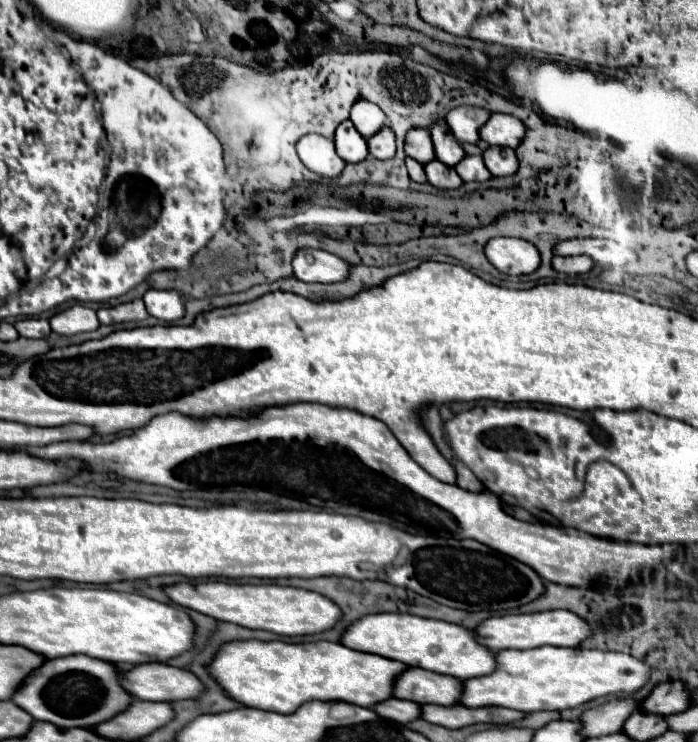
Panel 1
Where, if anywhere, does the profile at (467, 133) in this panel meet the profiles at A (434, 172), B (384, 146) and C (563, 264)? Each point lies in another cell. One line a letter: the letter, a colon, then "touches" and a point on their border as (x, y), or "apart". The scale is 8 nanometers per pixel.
A: apart
B: apart
C: apart

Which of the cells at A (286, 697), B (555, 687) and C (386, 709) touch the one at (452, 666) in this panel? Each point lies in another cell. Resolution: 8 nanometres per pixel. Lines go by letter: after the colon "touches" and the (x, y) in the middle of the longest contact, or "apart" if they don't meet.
A: touches (374, 653)
B: touches (486, 673)
C: apart

